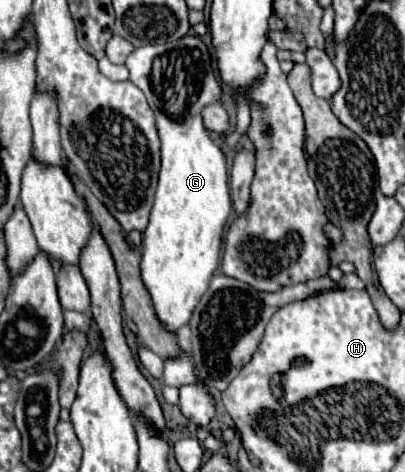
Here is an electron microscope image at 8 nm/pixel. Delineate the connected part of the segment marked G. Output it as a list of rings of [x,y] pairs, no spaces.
[[[185,35],[179,41],[167,45],[139,47],[127,57],[125,67],[131,73],[129,79],[145,93],[149,107],[155,111],[161,137],[161,171],[155,191],[155,203],[149,215],[149,225],[143,233],[141,279],[153,299],[155,315],[161,321],[163,329],[175,333],[179,327],[189,323],[199,297],[203,297],[203,293],[207,291],[207,285],[219,265],[223,225],[231,213],[225,155],[221,153],[219,145],[207,135],[207,129],[201,121],[203,105],[219,99],[221,85],[215,81],[213,61],[205,43],[195,35]]]

